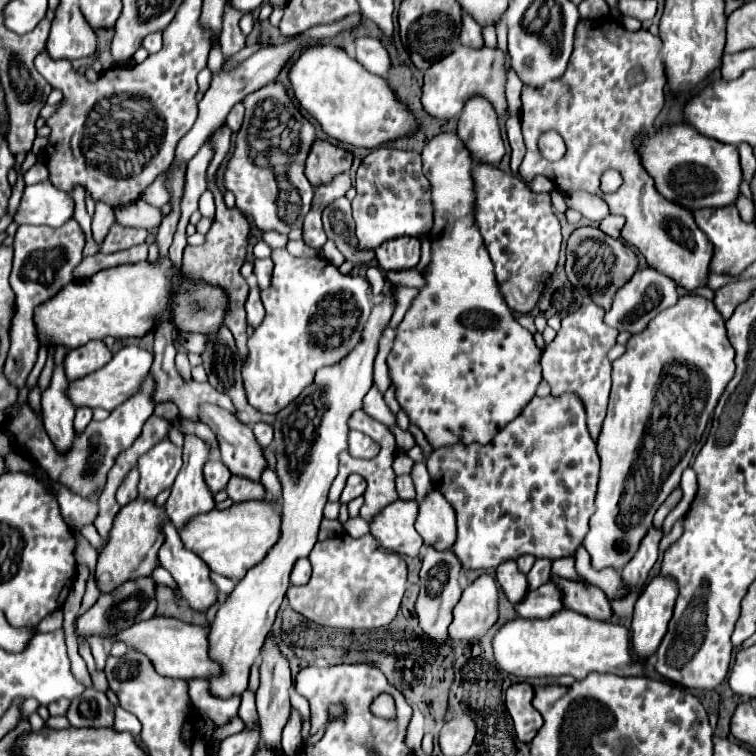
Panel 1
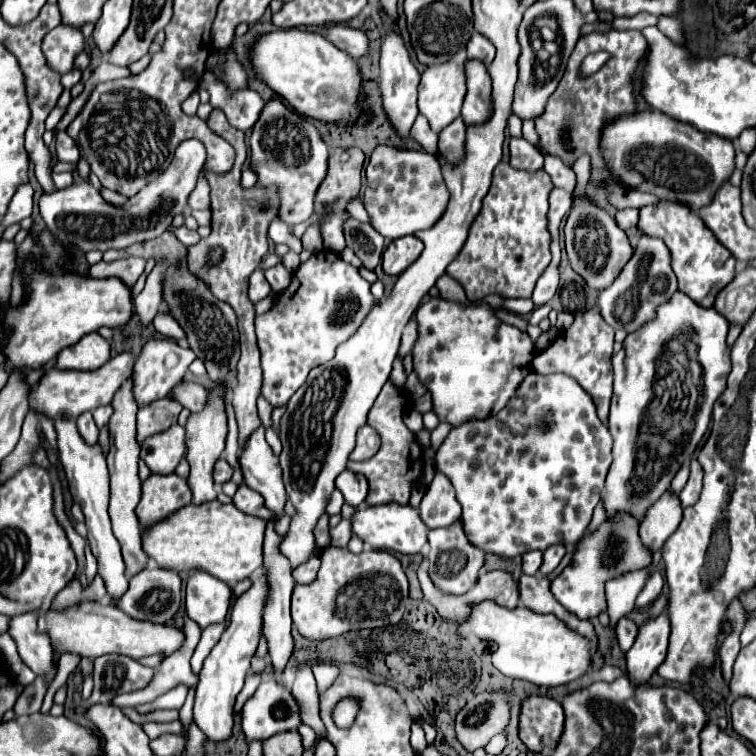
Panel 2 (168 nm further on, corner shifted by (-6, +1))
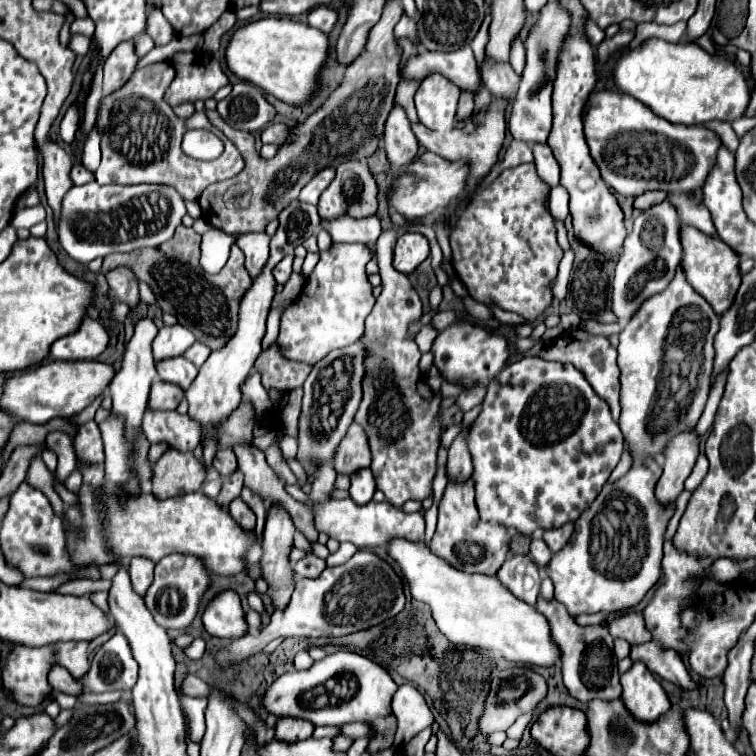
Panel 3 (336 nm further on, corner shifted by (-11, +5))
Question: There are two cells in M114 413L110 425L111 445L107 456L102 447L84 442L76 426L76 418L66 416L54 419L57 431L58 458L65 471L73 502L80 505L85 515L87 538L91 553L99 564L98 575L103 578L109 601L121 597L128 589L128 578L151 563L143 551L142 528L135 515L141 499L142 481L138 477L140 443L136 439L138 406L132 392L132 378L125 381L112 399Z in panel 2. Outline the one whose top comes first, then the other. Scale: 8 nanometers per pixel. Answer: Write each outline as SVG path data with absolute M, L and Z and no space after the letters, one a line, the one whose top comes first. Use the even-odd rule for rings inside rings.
M132 378L125 381L112 399L111 405L114 413L110 425L111 445L106 456L106 463L110 475L110 501L108 515L115 538L119 541L121 554L126 566L126 576L130 577L142 571L151 563L148 555L143 551L142 528L135 515L136 508L141 499L142 481L138 477L138 462L140 460L140 443L136 439L136 415L138 406L132 392Z
M66 416L54 419L55 431L57 431L58 458L65 471L69 491L73 502L80 505L81 512L85 515L84 523L87 525L87 538L90 543L91 553L99 564L98 575L103 578L109 601L121 597L128 589L128 576L126 566L121 554L120 544L115 538L108 515L108 503L110 501L110 475L106 463L106 456L102 453L102 447L84 442L76 426L76 418Z

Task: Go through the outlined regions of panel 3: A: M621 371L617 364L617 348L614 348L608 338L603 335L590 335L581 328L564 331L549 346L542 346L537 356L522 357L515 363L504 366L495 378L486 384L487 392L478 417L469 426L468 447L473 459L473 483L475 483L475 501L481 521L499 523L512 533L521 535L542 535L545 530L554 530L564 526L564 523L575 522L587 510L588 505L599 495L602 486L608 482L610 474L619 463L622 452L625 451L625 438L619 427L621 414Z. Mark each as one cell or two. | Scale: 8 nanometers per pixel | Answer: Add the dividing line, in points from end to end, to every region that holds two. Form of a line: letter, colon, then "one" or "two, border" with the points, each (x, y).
A: two, border (537, 356), (569, 362), (575, 366), (593, 390), (606, 401), (611, 416), (618, 422)

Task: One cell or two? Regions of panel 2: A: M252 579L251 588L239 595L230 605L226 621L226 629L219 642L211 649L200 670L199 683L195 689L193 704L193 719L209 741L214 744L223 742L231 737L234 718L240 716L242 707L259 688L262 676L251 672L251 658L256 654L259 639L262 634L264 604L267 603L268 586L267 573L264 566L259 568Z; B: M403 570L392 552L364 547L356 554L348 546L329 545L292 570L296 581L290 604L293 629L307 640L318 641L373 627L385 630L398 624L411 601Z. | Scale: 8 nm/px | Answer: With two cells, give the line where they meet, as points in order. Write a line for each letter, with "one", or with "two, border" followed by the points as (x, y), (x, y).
A: two, border (250, 670), (235, 697), (233, 704), (233, 714), (235, 716)
B: two, border (318, 556), (319, 565), (314, 579), (308, 583), (296, 584)

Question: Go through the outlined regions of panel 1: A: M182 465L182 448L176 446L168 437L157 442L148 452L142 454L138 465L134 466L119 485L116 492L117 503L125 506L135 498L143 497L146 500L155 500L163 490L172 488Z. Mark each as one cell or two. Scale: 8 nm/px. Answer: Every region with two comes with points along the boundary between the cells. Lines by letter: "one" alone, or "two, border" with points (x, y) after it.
A: two, border (138, 465), (138, 481), (138, 496)

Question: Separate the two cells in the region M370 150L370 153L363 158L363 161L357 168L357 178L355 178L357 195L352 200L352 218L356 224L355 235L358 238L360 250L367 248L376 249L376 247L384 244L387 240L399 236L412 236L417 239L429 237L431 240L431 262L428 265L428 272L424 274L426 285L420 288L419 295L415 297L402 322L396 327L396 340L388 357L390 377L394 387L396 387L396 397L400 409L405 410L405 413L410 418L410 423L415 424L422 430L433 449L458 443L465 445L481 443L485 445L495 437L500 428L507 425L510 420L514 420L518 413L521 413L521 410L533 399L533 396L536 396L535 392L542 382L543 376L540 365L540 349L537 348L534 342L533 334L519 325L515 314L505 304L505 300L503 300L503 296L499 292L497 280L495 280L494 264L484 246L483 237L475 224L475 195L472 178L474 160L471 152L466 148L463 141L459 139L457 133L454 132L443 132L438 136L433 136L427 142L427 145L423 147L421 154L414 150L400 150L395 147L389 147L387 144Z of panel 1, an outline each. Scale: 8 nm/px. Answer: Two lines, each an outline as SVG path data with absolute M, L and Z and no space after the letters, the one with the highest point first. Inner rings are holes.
M443 132L438 136L433 136L427 145L423 147L422 153L422 172L431 183L432 203L434 207L434 223L431 232L428 234L431 242L431 262L428 265L428 272L424 274L426 285L420 288L419 295L413 300L407 314L405 314L402 322L396 327L396 340L393 343L391 353L388 357L388 366L390 377L394 387L396 387L396 397L400 405L400 409L410 418L410 423L415 424L425 434L428 443L432 448L440 448L440 446L452 444L471 444L481 443L487 444L495 437L500 428L507 425L510 420L521 413L527 403L536 396L537 387L542 382L542 369L540 365L540 349L534 342L533 334L528 332L526 328L519 325L515 314L510 311L495 280L494 264L489 256L489 252L484 246L483 237L479 233L479 229L475 224L474 207L475 195L473 191L472 167L474 160L466 148L463 141L459 139L457 133Z
M387 144L370 149L357 168L356 196L352 218L360 250L376 249L399 236L428 237L434 223L431 183L422 172L422 157L414 150L400 150Z

